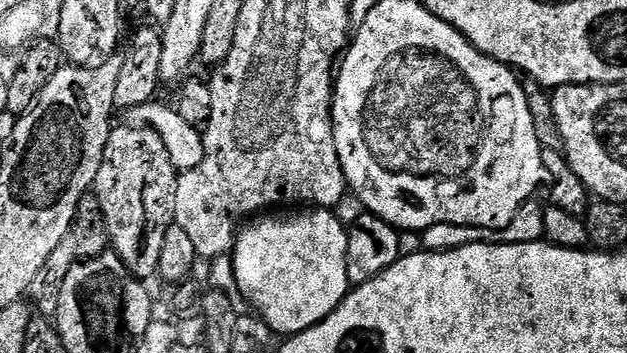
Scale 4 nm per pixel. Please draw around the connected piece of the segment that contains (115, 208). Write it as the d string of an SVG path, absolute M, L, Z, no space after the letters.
M126 123L120 125L118 129L117 126L110 128L107 147L103 151L103 163L92 192L97 193L102 214L113 220L113 229L147 229L141 185L150 188L154 180L153 173L172 170L171 156L167 153L163 139L153 129L134 128Z

